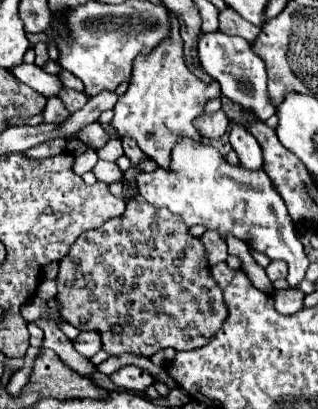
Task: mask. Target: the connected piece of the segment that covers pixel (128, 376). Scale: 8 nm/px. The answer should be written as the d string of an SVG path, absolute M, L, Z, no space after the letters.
M124 366L118 372L114 372L110 378L118 388L132 390L132 392L144 392L154 382L154 378L138 366Z

